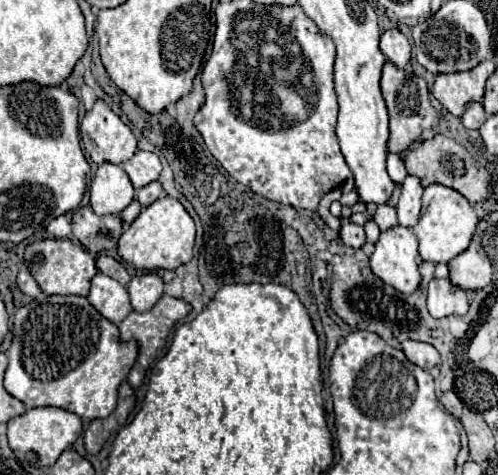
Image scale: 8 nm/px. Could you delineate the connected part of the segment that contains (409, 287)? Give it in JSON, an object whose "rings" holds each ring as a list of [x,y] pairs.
{"rings":[[[395,225],[381,231],[375,251],[369,257],[371,271],[387,285],[393,285],[397,291],[409,295],[419,287],[421,281],[415,263],[417,255],[417,237],[411,233],[411,229]]]}

